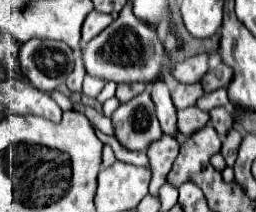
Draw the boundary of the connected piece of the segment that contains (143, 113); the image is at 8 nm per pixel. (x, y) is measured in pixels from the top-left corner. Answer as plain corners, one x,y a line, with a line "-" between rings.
148,91
136,95
128,103
122,103
112,115
112,125
116,139
128,149
144,151
152,141
162,137
162,129
158,125
154,103

